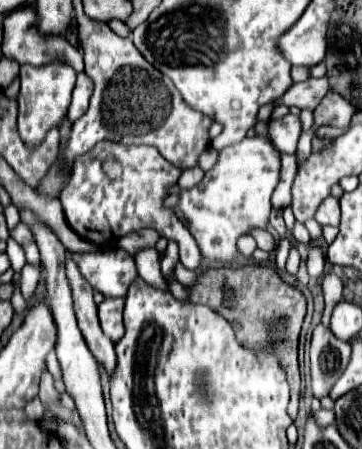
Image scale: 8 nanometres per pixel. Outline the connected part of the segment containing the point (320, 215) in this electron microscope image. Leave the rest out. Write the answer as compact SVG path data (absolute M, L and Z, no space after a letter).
M327 196L315 212L315 220L321 226L339 226L339 198Z

